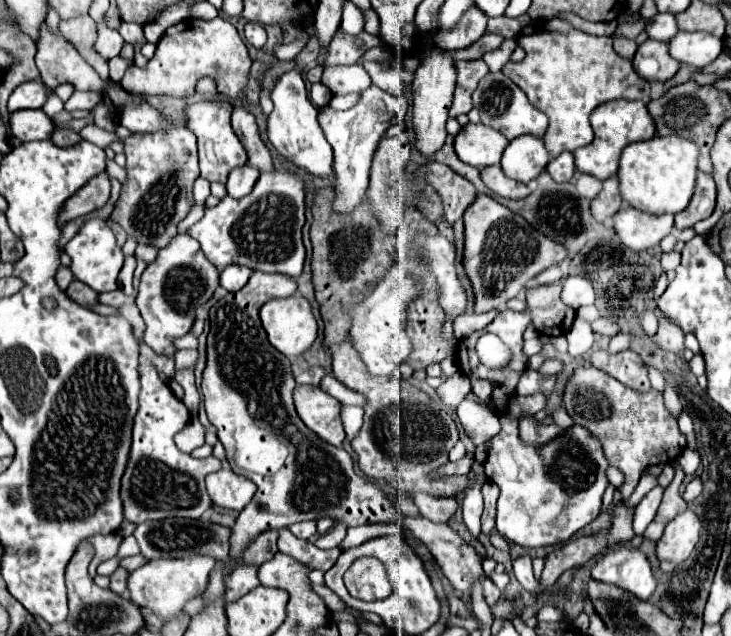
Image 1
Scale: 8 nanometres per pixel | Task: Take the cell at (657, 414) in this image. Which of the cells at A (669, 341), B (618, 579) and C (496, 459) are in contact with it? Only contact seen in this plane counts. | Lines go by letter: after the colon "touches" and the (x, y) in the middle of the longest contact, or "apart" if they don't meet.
A: apart
B: apart
C: touches (597, 438)

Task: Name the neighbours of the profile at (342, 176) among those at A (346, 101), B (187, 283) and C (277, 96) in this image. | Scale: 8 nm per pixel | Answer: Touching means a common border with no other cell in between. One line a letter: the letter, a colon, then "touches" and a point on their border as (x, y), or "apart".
A: touches (343, 109)
B: apart
C: touches (327, 142)

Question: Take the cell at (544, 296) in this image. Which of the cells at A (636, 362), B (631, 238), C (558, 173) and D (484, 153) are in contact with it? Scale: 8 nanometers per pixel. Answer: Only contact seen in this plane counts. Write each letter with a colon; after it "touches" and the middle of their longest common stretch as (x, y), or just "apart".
A: apart
B: apart
C: apart
D: apart

